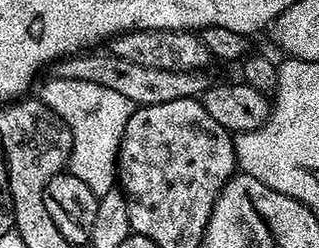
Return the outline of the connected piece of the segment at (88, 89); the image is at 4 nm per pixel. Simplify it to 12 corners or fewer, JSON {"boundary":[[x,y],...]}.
{"boundary":[[45,79],[39,98],[67,125],[67,170],[98,197],[133,103],[91,81]]}

